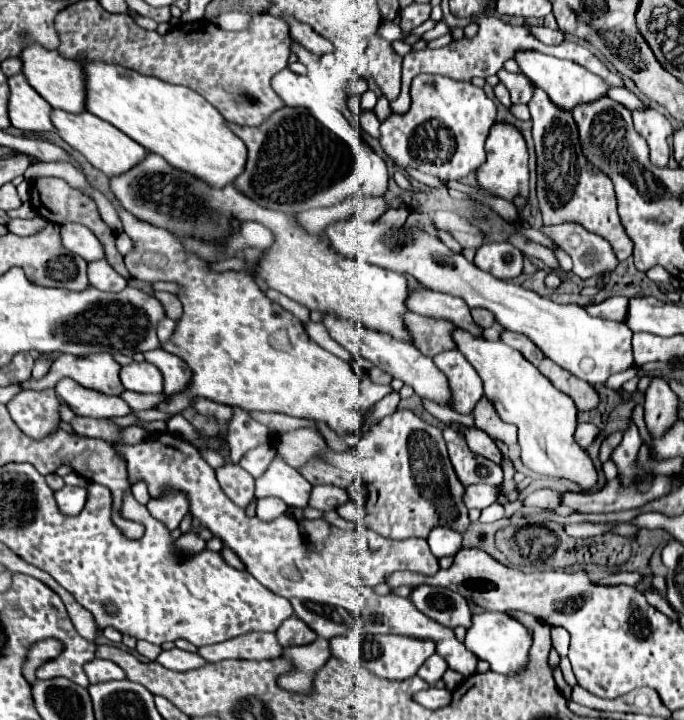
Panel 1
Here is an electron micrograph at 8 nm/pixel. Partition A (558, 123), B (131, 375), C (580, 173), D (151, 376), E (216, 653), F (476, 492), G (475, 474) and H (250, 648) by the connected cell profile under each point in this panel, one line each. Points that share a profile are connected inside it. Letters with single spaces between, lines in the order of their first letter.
A C
B D
E H
F
G

